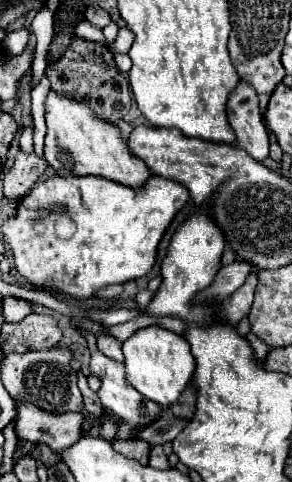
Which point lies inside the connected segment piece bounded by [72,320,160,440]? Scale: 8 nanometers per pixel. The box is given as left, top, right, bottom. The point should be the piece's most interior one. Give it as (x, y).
(116, 394)

